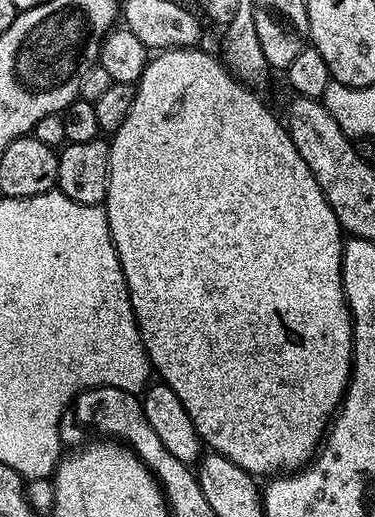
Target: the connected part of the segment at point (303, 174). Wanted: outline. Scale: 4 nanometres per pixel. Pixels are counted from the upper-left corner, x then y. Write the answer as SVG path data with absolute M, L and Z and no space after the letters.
M204 47L196 48L166 48L158 51L150 59L149 65L143 70L141 79L137 81L135 87L137 93L133 98L133 105L123 118L123 126L112 133L109 145L109 181L107 182L107 194L103 205L107 214L107 222L111 230L111 238L115 242L115 250L119 254L119 262L123 266L123 278L127 282L129 291L129 301L131 310L137 319L139 334L143 338L145 353L149 356L149 362L154 373L157 372L160 379L171 390L175 390L175 395L179 397L179 402L183 402L183 410L191 414L191 422L195 422L195 430L201 435L202 441L212 451L220 456L226 456L235 466L239 466L243 471L249 473L254 478L273 478L278 474L288 474L301 469L313 459L322 443L327 431L327 425L334 419L341 401L345 399L345 387L349 384L349 377L353 371L353 316L349 312L349 303L345 300L345 287L341 281L341 253L343 251L343 229L341 223L335 218L335 210L327 202L323 190L319 190L319 182L311 174L307 162L303 162L303 154L295 150L295 142L289 137L289 129L277 116L256 96L254 89L248 84L242 84L220 59L217 60L209 52L204 52Z

